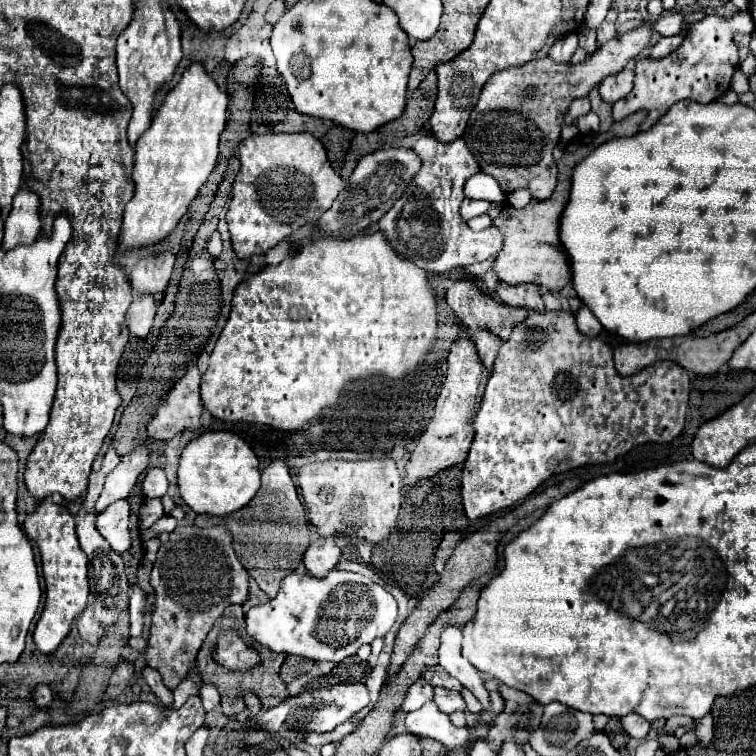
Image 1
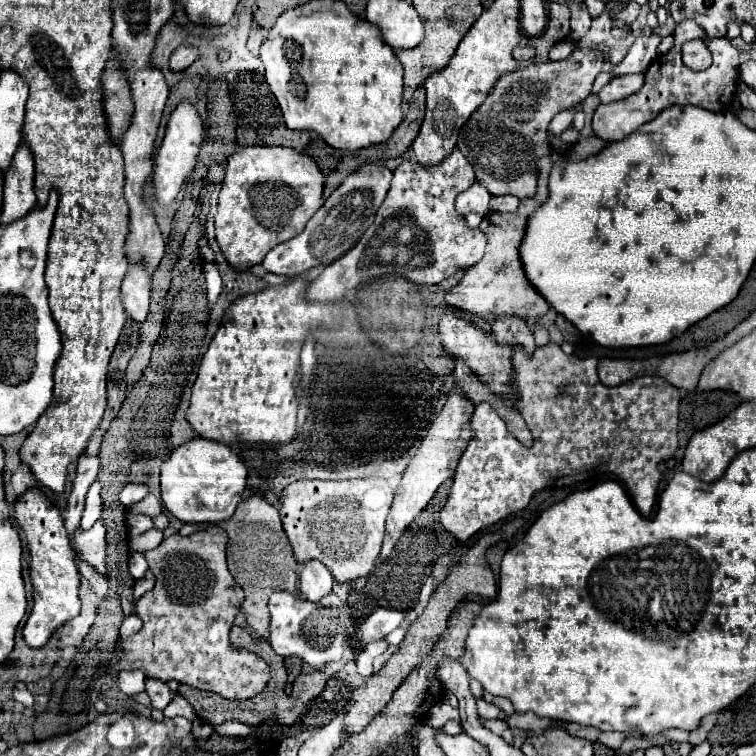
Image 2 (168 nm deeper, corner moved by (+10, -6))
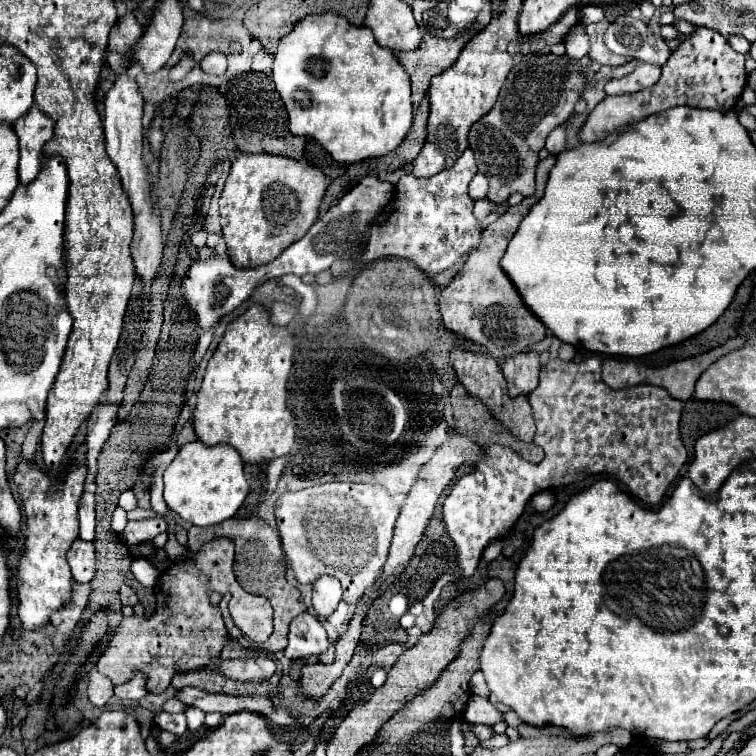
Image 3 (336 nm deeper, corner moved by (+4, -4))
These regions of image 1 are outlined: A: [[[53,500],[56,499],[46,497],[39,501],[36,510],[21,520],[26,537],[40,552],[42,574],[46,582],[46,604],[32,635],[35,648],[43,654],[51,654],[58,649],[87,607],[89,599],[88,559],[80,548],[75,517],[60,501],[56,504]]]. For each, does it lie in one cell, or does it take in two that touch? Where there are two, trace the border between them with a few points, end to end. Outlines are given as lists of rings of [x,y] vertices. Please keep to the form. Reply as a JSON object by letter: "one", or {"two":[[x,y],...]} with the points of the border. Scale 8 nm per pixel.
{"A":"one"}

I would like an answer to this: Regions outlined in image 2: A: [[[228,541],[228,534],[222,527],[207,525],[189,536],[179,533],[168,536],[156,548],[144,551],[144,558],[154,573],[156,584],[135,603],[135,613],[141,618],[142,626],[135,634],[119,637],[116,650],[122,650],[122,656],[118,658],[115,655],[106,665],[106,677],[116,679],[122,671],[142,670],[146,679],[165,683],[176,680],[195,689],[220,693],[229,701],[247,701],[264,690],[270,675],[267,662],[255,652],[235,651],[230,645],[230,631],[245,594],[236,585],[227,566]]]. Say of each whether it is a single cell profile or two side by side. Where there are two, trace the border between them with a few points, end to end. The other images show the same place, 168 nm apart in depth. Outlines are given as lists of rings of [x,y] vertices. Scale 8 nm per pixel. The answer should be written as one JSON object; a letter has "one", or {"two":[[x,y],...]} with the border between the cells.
{"A":"one"}

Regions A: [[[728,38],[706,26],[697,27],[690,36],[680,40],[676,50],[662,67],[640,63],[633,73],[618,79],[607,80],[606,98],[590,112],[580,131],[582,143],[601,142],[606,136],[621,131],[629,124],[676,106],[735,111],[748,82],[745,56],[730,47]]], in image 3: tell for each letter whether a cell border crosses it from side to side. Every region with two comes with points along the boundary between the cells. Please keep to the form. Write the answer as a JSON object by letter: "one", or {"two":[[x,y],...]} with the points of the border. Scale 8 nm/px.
{"A":{"two":[[661,67],[659,77],[650,87],[630,93],[607,96]]}}

